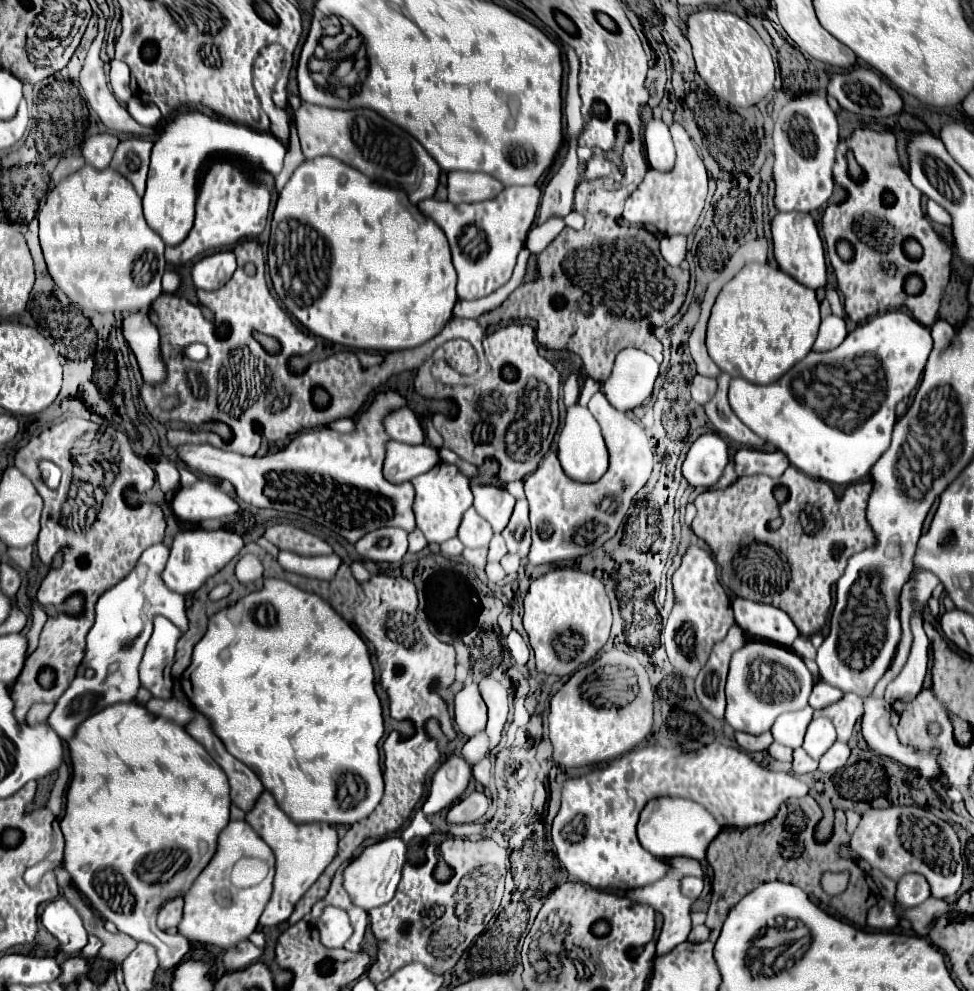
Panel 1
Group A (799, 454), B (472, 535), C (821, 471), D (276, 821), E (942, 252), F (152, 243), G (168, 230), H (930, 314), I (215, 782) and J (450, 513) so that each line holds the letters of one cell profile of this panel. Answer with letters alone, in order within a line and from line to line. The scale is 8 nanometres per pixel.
A C
B
D
E H
F
G
I
J

